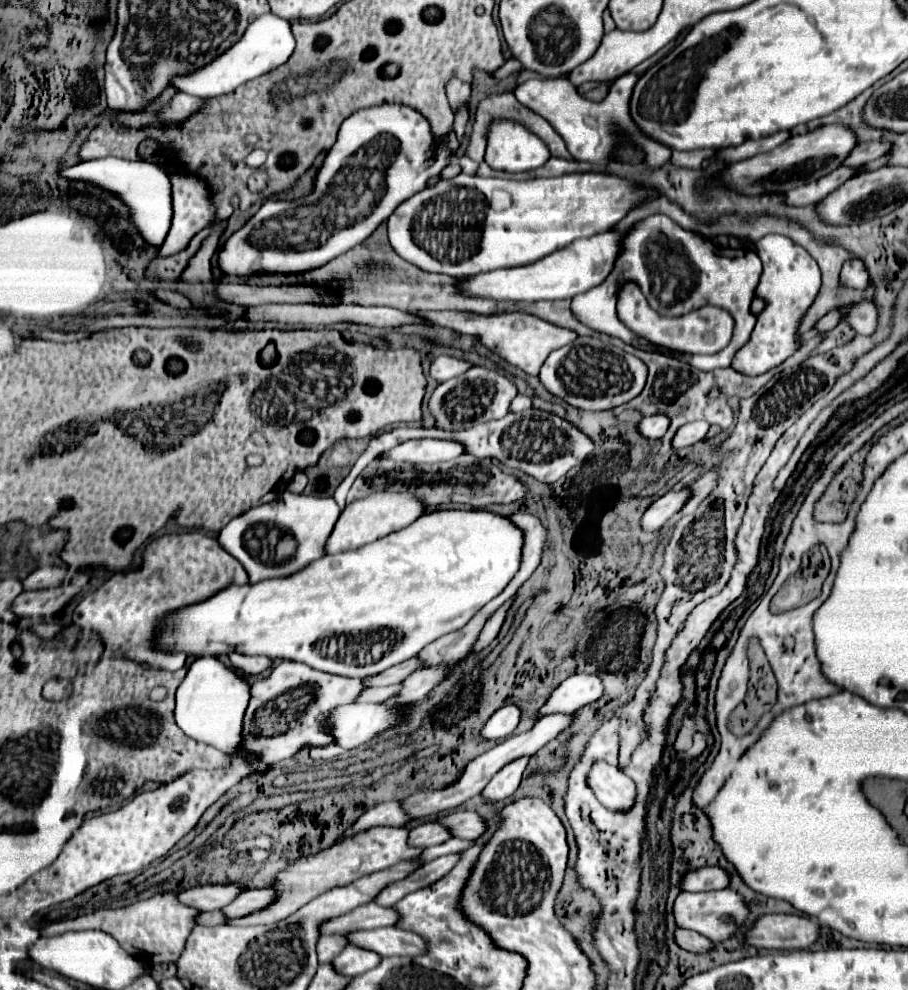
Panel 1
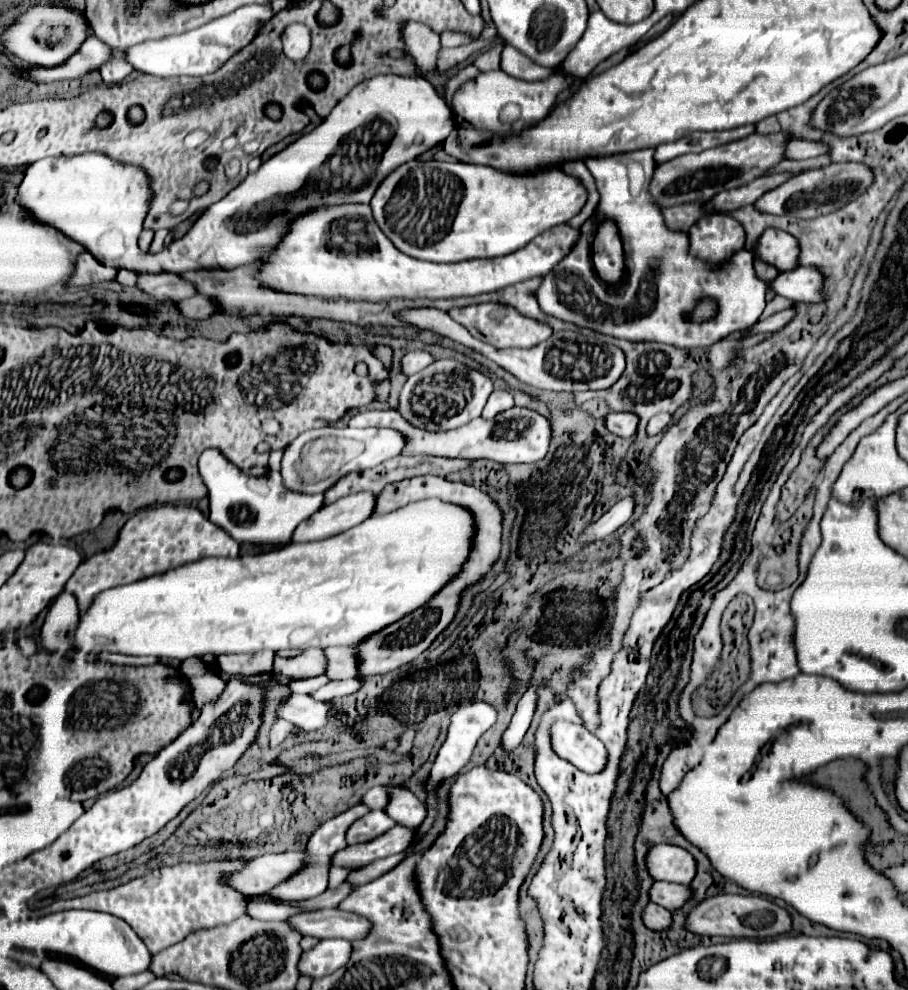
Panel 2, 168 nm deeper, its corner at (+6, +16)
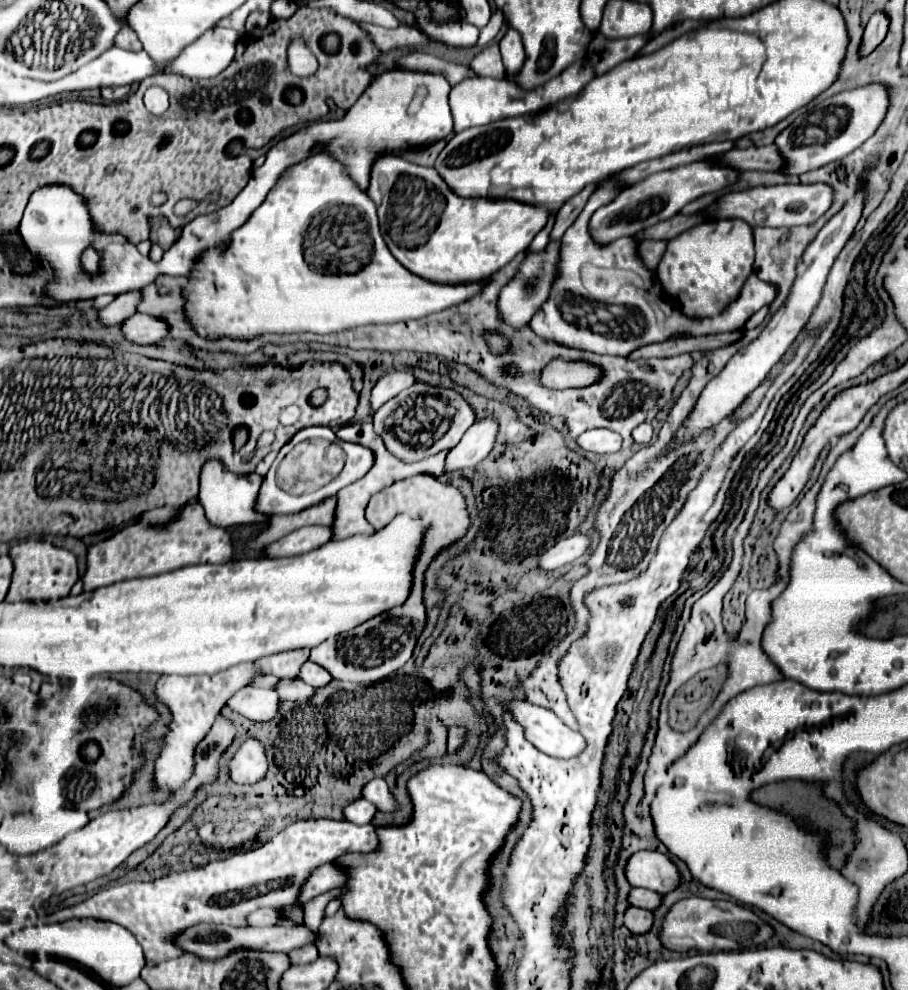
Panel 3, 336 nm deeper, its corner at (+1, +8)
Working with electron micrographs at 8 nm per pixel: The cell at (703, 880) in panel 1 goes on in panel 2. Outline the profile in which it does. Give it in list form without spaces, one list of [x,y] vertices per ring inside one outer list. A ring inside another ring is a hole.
[[[655,844],[645,856],[645,864],[653,880],[689,884],[695,878],[695,860],[679,846]]]

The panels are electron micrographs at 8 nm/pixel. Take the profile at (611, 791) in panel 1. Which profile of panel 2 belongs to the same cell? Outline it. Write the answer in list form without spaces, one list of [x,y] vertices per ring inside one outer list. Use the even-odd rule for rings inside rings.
[[[555,722],[551,726],[551,748],[555,754],[579,770],[587,774],[601,772],[607,762],[607,752],[603,742],[587,732],[581,724],[571,724],[571,722]]]

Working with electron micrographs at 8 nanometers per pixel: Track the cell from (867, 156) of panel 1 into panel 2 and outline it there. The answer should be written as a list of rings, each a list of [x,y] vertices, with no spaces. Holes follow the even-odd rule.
[[[801,138],[791,140],[791,144],[787,144],[787,160],[805,160],[805,158],[813,158],[813,156],[821,156],[825,154],[827,146],[819,144],[819,142],[807,142]]]

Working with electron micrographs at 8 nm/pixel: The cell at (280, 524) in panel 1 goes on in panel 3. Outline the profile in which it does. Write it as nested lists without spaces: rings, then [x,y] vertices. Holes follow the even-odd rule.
[[[208,458],[200,472],[200,496],[198,496],[200,504],[206,510],[208,520],[212,520],[212,524],[222,528],[240,526],[240,524],[268,524],[270,516],[256,510],[256,500],[260,494],[262,480],[264,478],[256,472],[234,474],[228,468],[224,468],[224,462],[220,458]]]

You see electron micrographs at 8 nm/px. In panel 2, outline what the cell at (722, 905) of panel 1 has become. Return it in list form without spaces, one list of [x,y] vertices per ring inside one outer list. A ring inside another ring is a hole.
[[[653,882],[651,890],[649,890],[649,900],[663,906],[663,908],[667,908],[667,910],[681,908],[689,898],[691,898],[689,886],[683,886],[683,884]]]

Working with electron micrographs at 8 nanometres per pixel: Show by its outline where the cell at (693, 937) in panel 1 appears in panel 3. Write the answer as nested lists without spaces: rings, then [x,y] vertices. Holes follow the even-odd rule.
[[[630,906],[626,910],[626,928],[632,934],[646,934],[654,924],[654,914],[650,910],[642,910],[642,908],[634,908]]]

